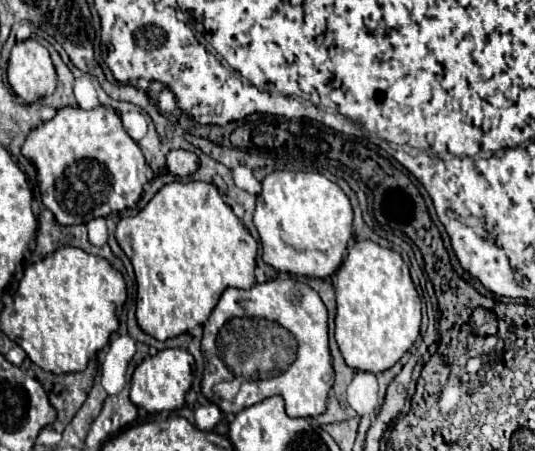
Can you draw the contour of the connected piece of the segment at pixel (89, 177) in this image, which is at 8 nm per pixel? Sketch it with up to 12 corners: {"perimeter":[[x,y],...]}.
{"perimeter":[[103,106],[29,132],[63,226],[135,208],[153,178]]}

